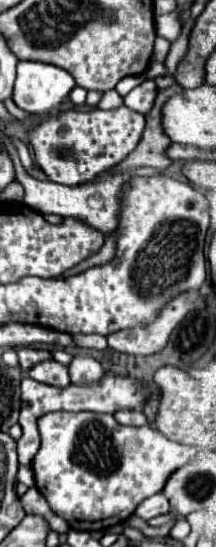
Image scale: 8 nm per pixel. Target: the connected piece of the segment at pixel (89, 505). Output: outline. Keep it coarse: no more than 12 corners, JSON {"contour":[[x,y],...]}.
{"contour":[[47,413],[51,511],[105,531],[199,447],[107,413]]}

